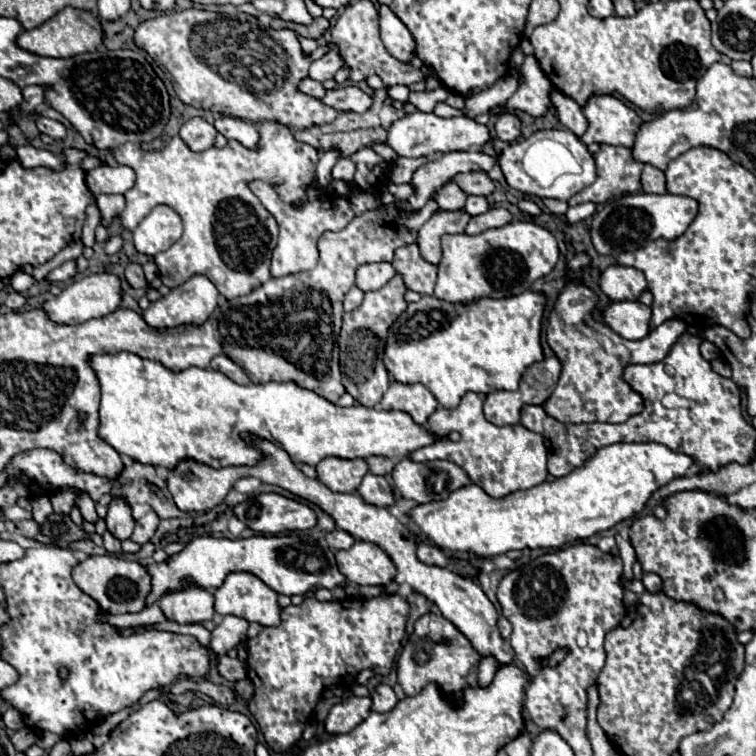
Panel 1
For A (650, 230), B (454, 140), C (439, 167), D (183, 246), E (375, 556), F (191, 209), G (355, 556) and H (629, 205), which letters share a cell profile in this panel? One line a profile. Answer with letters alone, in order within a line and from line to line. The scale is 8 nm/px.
A H
B
C
D F
E G

